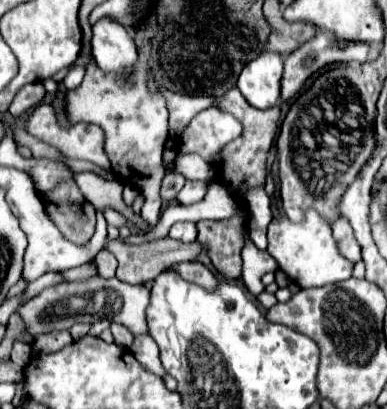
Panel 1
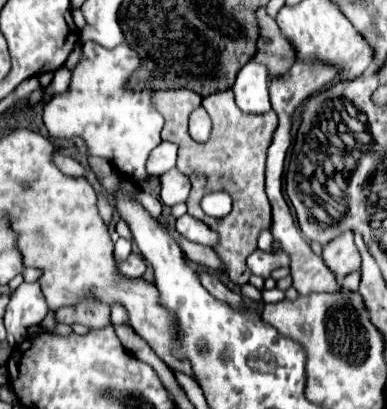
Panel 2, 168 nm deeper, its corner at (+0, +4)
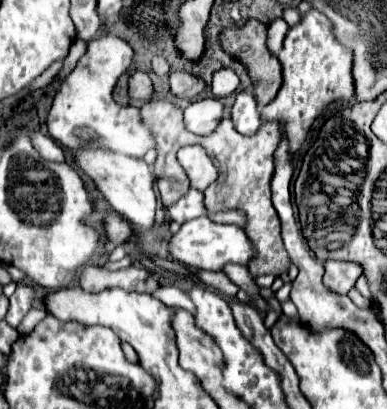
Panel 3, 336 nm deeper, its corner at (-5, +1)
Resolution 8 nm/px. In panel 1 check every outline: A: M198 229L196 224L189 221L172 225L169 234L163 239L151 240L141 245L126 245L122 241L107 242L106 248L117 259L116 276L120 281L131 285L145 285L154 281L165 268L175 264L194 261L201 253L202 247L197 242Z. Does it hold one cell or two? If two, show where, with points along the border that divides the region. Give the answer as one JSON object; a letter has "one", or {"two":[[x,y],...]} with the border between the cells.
{"A":{"two":[[167,235],[188,243],[193,240],[196,241]]}}

